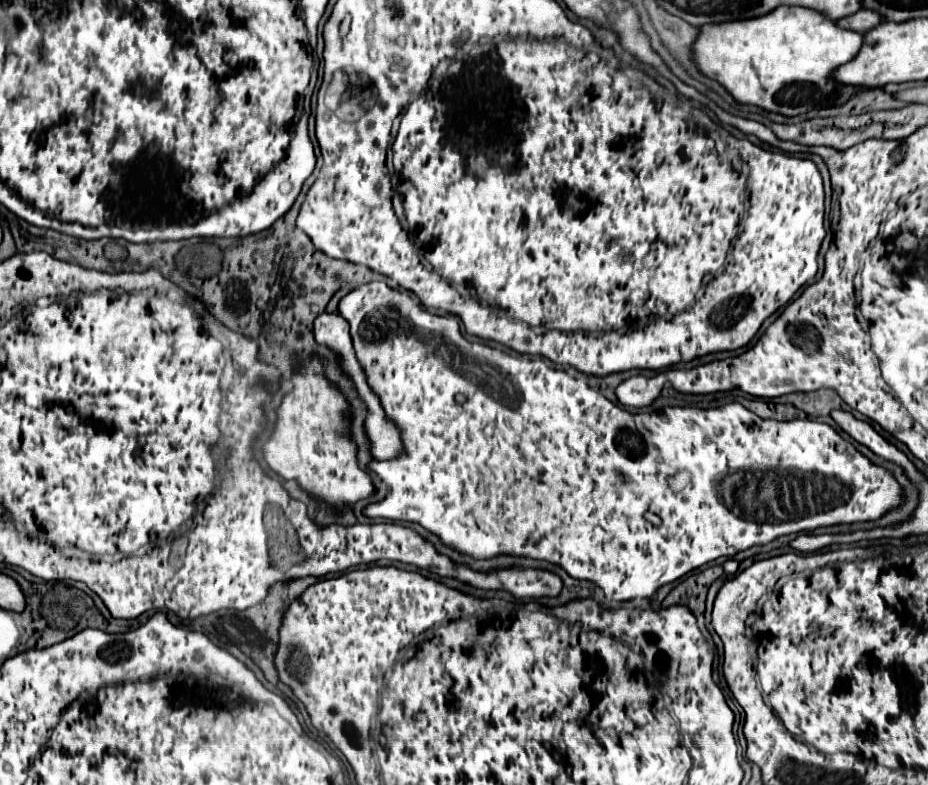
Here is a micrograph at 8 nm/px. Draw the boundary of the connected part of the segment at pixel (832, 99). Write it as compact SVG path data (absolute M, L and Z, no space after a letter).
M776 7L772 13L766 13L756 19L724 21L700 27L692 43L692 59L702 75L718 81L738 103L750 103L782 115L802 115L812 109L844 105L850 99L850 95L866 91L864 87L840 85L830 77L836 65L842 65L844 61L850 61L856 55L856 49L860 49L860 41L860 33L840 29L832 19L812 9Z

